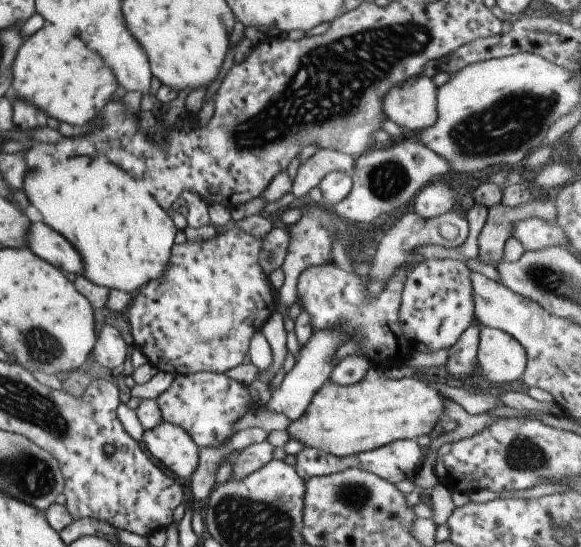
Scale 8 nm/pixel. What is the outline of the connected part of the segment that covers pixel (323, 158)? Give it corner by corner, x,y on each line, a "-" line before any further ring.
317,149
298,166
295,172
290,188
295,199
289,206
294,208
299,202
307,200
308,190
318,186
321,178
327,173
343,171
350,176
353,161
352,157
338,150

